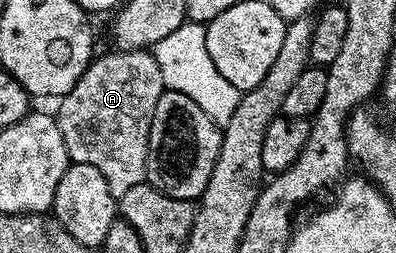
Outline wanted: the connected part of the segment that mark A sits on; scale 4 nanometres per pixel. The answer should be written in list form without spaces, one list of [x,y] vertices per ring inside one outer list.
[[[110,50],[107,56],[100,56],[91,59],[76,86],[61,97],[56,119],[71,161],[96,166],[104,174],[108,190],[115,198],[121,198],[146,179],[152,114],[164,85],[153,51]]]

